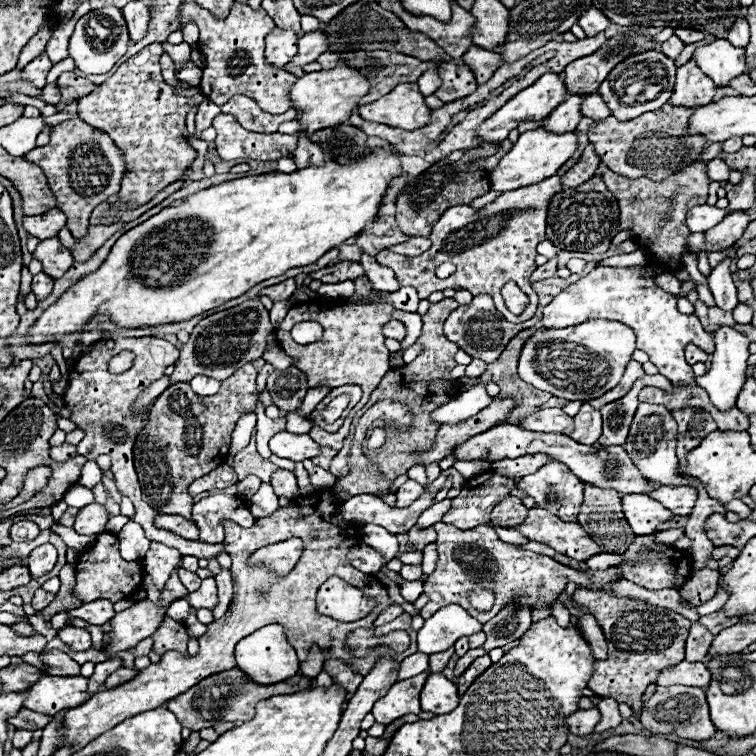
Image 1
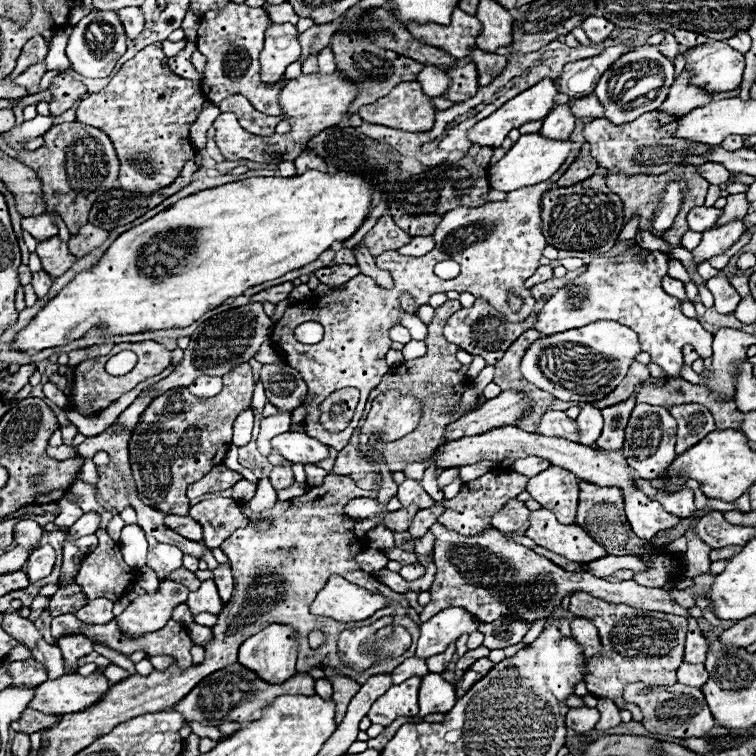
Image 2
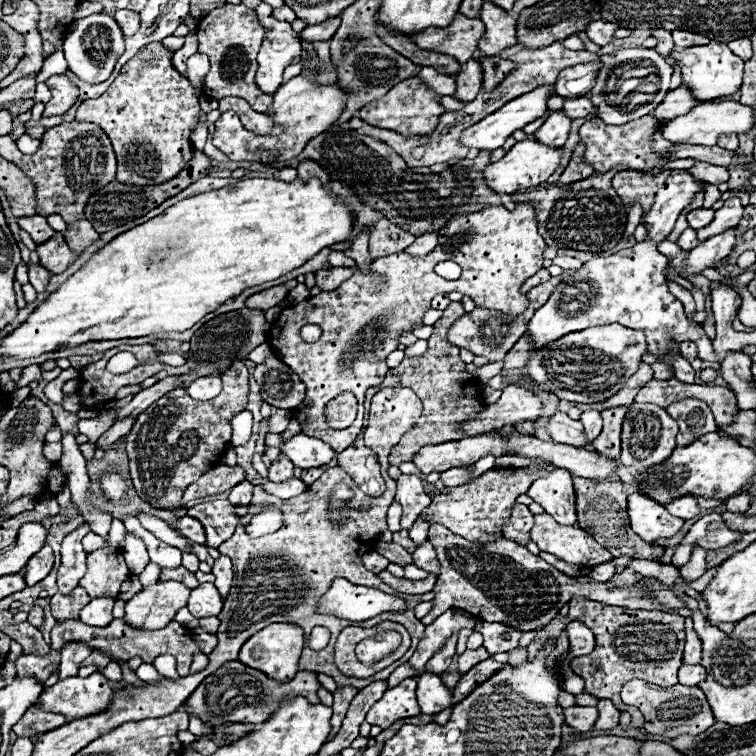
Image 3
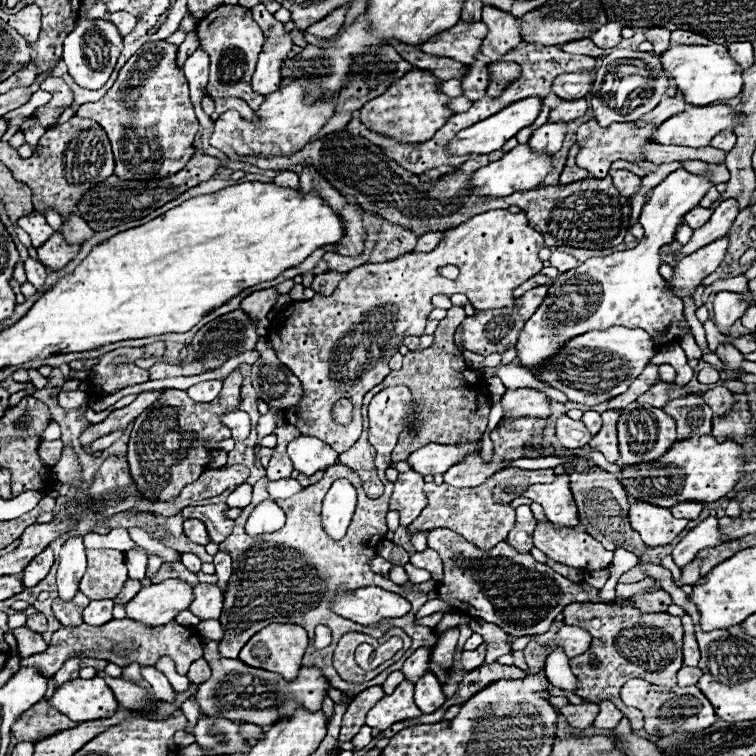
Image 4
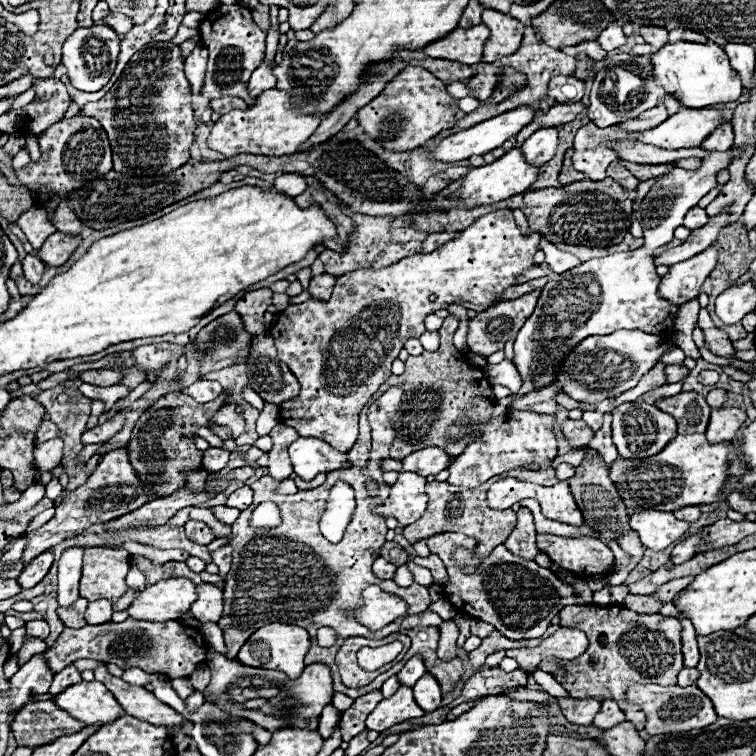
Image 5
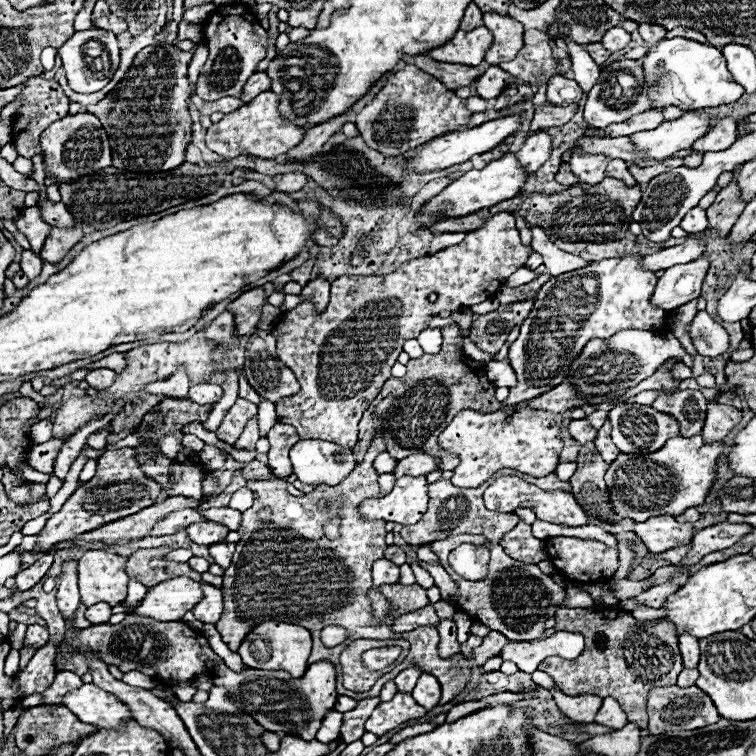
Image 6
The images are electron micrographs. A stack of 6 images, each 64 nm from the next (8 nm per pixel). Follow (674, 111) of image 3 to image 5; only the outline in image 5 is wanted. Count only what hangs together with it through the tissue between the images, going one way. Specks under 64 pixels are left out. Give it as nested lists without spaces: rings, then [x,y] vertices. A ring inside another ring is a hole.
[[[660,104],[648,112],[642,112],[638,118],[632,118],[632,120],[626,120],[626,122],[620,122],[618,128],[624,130],[624,132],[644,132],[648,128],[656,128],[656,124],[662,124],[664,120],[668,118],[668,112],[666,108]]]

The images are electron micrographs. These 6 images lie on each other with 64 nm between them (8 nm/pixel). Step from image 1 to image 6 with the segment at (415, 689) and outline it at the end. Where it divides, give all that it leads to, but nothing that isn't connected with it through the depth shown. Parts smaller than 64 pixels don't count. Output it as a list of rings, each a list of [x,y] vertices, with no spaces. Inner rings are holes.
[[[398,692],[390,702],[378,704],[378,708],[372,712],[372,716],[366,722],[366,732],[372,732],[380,738],[386,732],[398,728],[400,724],[422,716],[426,716],[426,708],[416,704],[410,694]]]

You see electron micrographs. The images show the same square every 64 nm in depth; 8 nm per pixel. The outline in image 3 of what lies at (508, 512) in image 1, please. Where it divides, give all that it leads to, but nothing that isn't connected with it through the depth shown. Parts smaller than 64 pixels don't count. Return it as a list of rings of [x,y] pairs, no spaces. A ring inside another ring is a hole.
[[[516,504],[512,508],[510,524],[504,526],[504,538],[518,542],[520,546],[526,546],[530,542],[530,530],[534,524],[534,514],[524,504]]]

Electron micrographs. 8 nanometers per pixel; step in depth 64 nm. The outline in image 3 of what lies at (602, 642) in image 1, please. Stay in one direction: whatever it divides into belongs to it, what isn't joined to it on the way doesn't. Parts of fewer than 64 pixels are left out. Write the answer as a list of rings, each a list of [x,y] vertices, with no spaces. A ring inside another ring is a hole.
[[[570,622],[566,626],[566,634],[568,634],[568,642],[570,642],[570,656],[584,656],[588,652],[592,652],[594,648],[594,634],[590,628],[586,628],[580,622]]]

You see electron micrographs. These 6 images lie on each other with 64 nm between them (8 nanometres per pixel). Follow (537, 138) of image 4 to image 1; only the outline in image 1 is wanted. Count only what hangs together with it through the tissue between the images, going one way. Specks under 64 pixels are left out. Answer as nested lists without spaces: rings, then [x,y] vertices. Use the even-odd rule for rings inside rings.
[[[570,96],[560,106],[556,106],[554,112],[550,112],[550,116],[544,118],[544,124],[542,124],[544,130],[552,132],[552,134],[572,132],[582,118],[580,100],[584,100],[584,96]]]

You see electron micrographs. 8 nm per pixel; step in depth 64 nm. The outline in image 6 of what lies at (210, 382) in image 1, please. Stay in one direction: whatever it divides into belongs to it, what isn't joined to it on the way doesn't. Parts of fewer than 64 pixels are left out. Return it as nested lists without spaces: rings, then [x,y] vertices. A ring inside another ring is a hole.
[[[196,384],[190,386],[188,398],[196,404],[216,404],[222,398],[222,388],[218,384]]]

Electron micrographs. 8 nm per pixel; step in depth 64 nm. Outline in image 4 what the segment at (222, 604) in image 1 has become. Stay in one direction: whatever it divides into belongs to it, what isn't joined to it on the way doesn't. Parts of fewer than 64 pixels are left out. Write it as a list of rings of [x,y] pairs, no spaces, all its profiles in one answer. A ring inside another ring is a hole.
[[[218,552],[218,554],[214,554],[214,566],[216,566],[216,576],[218,576],[218,586],[220,586],[220,590],[224,592],[226,584],[228,584],[228,578],[230,578],[230,574],[232,574],[230,554],[228,554],[228,552]]]

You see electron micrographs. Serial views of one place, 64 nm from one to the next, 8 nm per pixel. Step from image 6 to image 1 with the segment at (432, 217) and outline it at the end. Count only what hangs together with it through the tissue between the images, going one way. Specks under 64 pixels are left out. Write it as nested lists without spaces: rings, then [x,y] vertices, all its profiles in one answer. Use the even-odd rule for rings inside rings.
[[[544,128],[524,132],[524,134],[520,134],[520,138],[512,146],[512,150],[498,162],[498,166],[494,170],[490,170],[490,184],[498,192],[508,192],[508,190],[516,190],[522,186],[538,184],[540,180],[554,176],[558,172],[558,168],[574,154],[574,150],[576,150],[574,132],[550,134],[550,132],[544,132]]]

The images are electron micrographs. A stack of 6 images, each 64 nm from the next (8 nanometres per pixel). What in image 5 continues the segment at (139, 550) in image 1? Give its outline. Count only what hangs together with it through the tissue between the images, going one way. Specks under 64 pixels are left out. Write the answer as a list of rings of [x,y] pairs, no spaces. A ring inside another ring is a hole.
[[[132,568],[128,572],[128,586],[136,592],[142,592],[146,588],[146,582],[144,582],[144,574],[138,570],[138,568]]]

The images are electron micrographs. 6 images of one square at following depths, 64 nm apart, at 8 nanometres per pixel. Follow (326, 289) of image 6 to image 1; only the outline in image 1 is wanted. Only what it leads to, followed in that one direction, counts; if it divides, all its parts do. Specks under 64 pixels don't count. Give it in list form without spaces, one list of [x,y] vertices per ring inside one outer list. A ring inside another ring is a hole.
[[[340,262],[336,266],[326,266],[326,268],[320,268],[318,272],[310,274],[310,278],[320,280],[324,284],[338,284],[338,282],[354,280],[354,278],[360,278],[360,276],[364,276],[364,270],[356,262]]]

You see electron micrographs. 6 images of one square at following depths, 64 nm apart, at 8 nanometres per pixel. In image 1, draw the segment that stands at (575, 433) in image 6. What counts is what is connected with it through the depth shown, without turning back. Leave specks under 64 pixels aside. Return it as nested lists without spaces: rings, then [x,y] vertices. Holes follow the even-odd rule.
[[[542,408],[540,412],[528,416],[524,420],[524,428],[532,432],[544,432],[544,434],[564,434],[570,436],[574,432],[572,418],[564,414],[560,408]]]

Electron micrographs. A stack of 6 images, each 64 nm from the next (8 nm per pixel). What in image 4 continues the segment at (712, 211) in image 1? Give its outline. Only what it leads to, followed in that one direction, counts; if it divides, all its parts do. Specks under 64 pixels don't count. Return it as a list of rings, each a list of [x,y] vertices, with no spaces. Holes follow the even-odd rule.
[[[696,206],[696,208],[692,208],[692,212],[688,212],[686,216],[684,216],[684,222],[690,226],[690,228],[700,228],[700,226],[704,226],[708,220],[710,220],[710,208],[700,208],[700,206]]]

